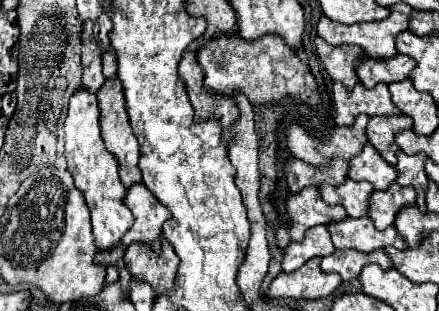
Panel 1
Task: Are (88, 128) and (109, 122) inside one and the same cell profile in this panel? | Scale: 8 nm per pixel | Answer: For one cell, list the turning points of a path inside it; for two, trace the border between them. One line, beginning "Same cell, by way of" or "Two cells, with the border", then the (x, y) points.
Two cells, with the border (96, 95), (100, 112), (99, 124), (102, 137), (106, 149), (118, 160), (120, 181), (127, 188)

